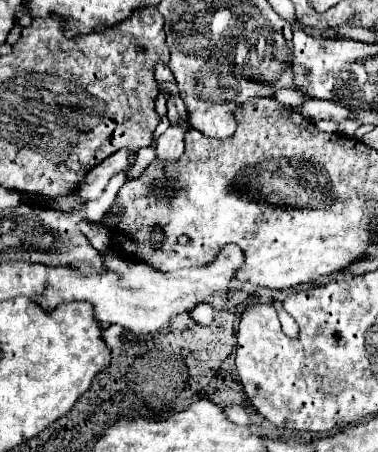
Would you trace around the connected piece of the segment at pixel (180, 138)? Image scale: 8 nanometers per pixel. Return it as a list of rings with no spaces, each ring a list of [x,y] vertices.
[[[170,126],[156,142],[156,160],[160,162],[176,162],[184,154],[184,132],[180,128]]]

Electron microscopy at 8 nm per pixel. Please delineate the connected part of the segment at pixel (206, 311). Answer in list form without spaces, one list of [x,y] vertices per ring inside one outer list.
[[[202,303],[189,312],[190,317],[197,323],[209,325],[213,321],[213,307],[210,304]]]

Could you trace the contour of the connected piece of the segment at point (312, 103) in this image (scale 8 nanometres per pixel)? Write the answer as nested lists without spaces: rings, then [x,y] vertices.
[[[310,98],[304,102],[304,106],[296,108],[304,118],[308,120],[334,120],[336,124],[344,122],[350,118],[350,108],[338,104],[338,102],[330,102],[330,100],[318,100],[318,98]]]

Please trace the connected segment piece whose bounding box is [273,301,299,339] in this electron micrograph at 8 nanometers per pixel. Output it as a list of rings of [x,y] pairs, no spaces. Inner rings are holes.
[[[274,301],[273,306],[277,309],[283,332],[290,338],[295,339],[299,334],[299,327],[295,320],[286,313],[279,301]]]

